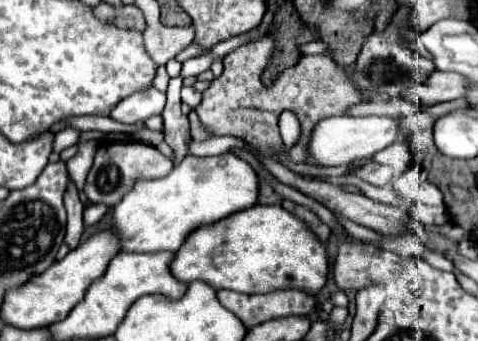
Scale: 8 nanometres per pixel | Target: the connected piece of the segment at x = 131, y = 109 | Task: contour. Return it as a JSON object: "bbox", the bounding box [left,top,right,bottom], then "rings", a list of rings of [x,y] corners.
{"bbox":[112,87,164,123],"rings":[[[148,87],[144,91],[136,91],[130,97],[126,97],[114,111],[112,119],[120,123],[144,123],[148,117],[162,113],[164,109],[164,93],[158,93],[158,89]]]}

